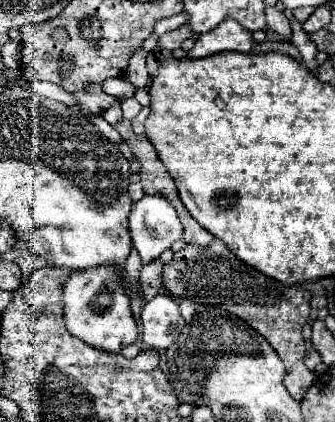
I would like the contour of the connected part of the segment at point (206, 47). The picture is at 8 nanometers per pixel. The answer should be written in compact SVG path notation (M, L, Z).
M229 18L229 22L221 22L217 30L201 34L201 38L195 40L195 46L187 52L187 58L201 58L217 52L249 52L253 48L251 40L249 30L237 26L237 22Z

